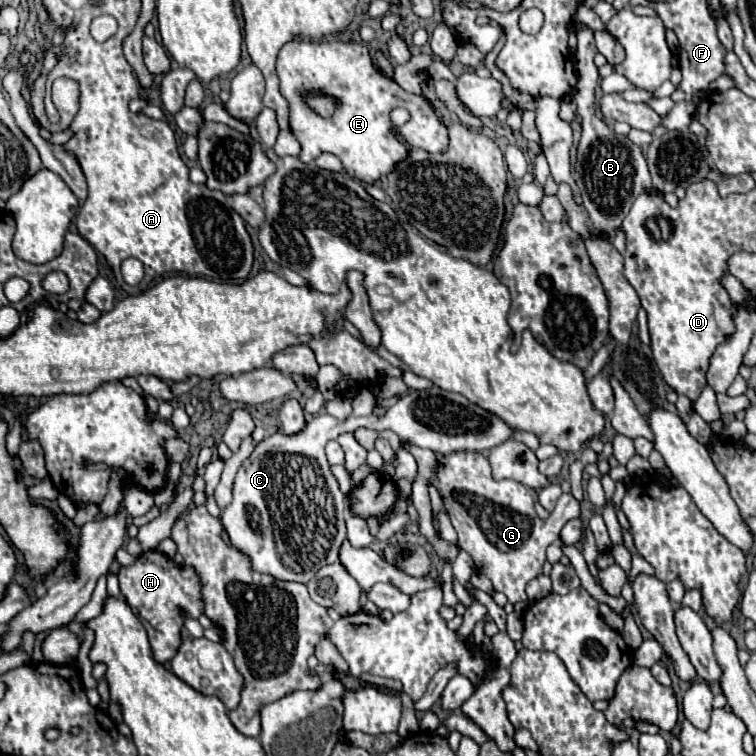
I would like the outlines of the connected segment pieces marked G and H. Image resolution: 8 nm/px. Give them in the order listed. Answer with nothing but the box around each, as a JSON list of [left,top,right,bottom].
[[436,452,580,604],[118,550,204,664]]

